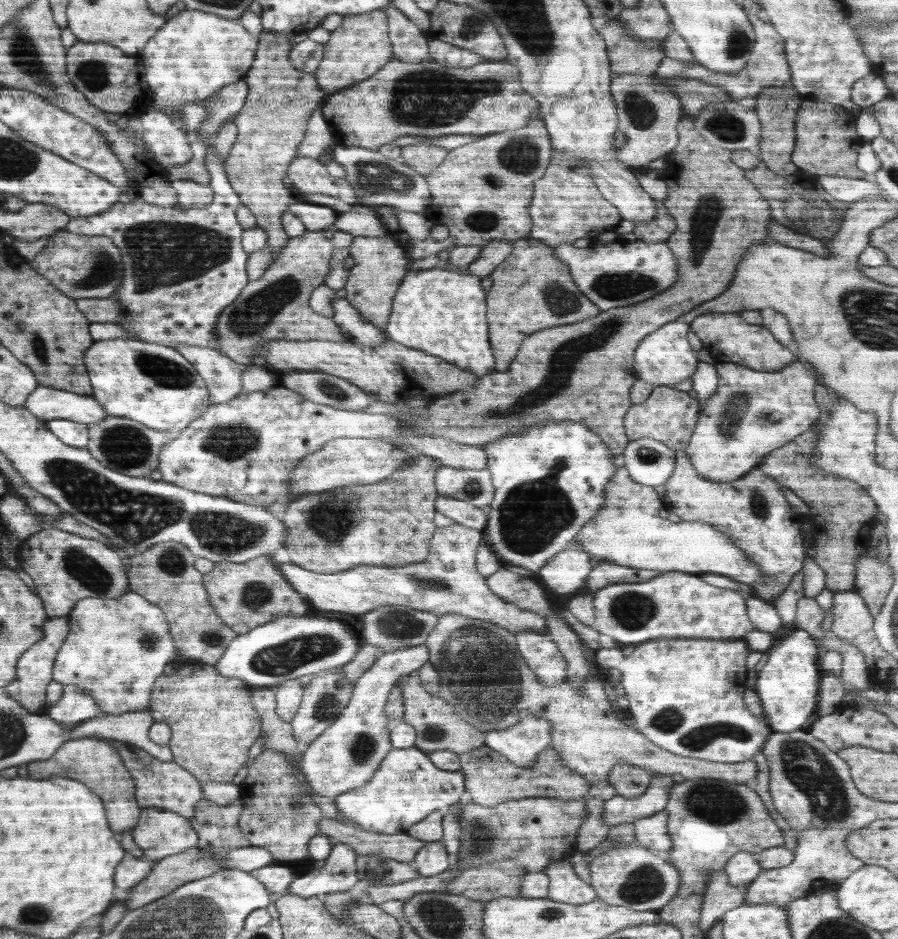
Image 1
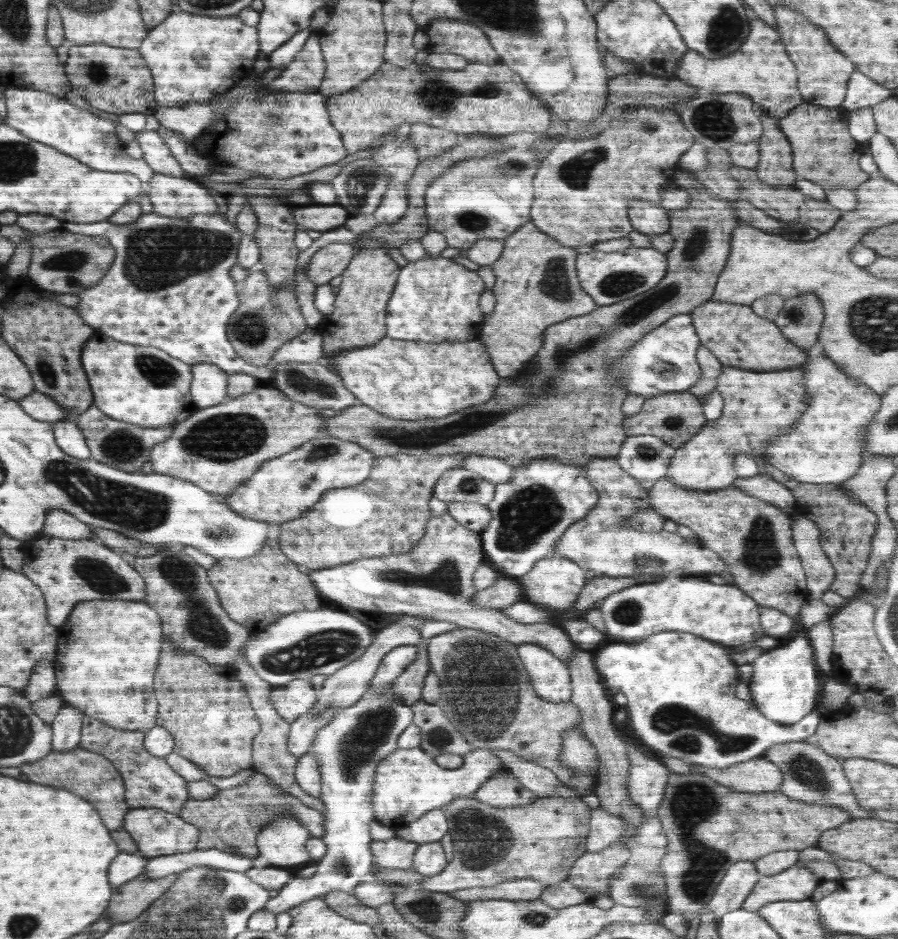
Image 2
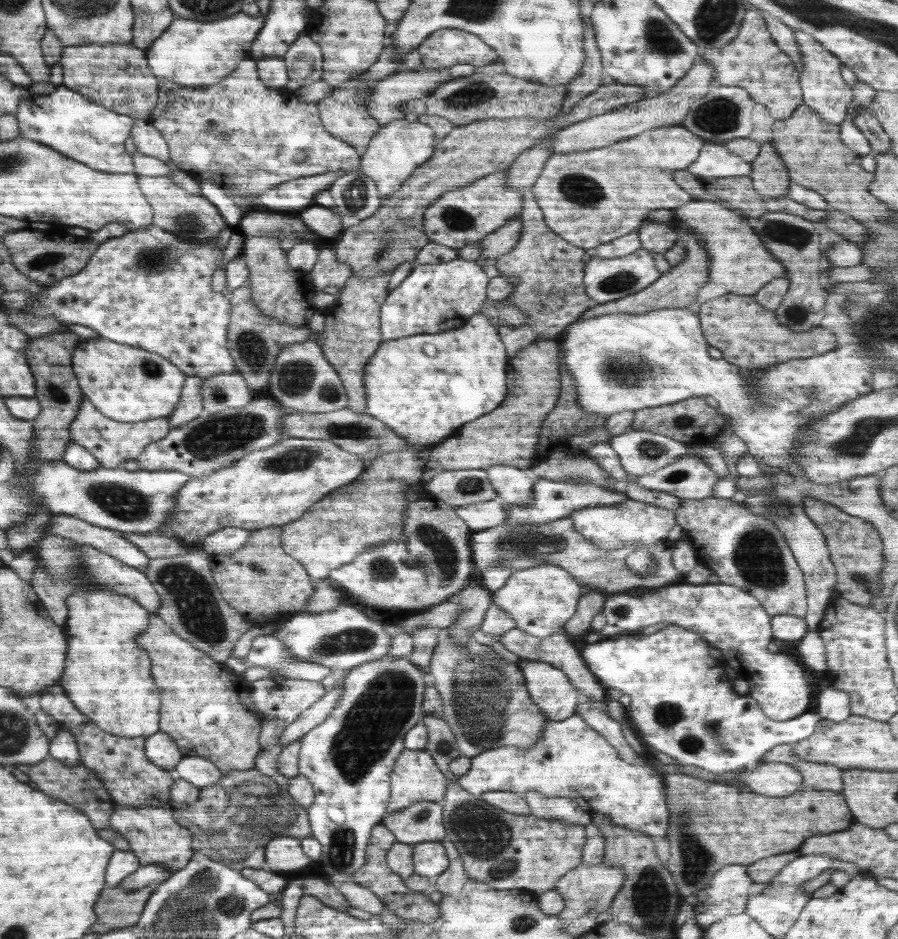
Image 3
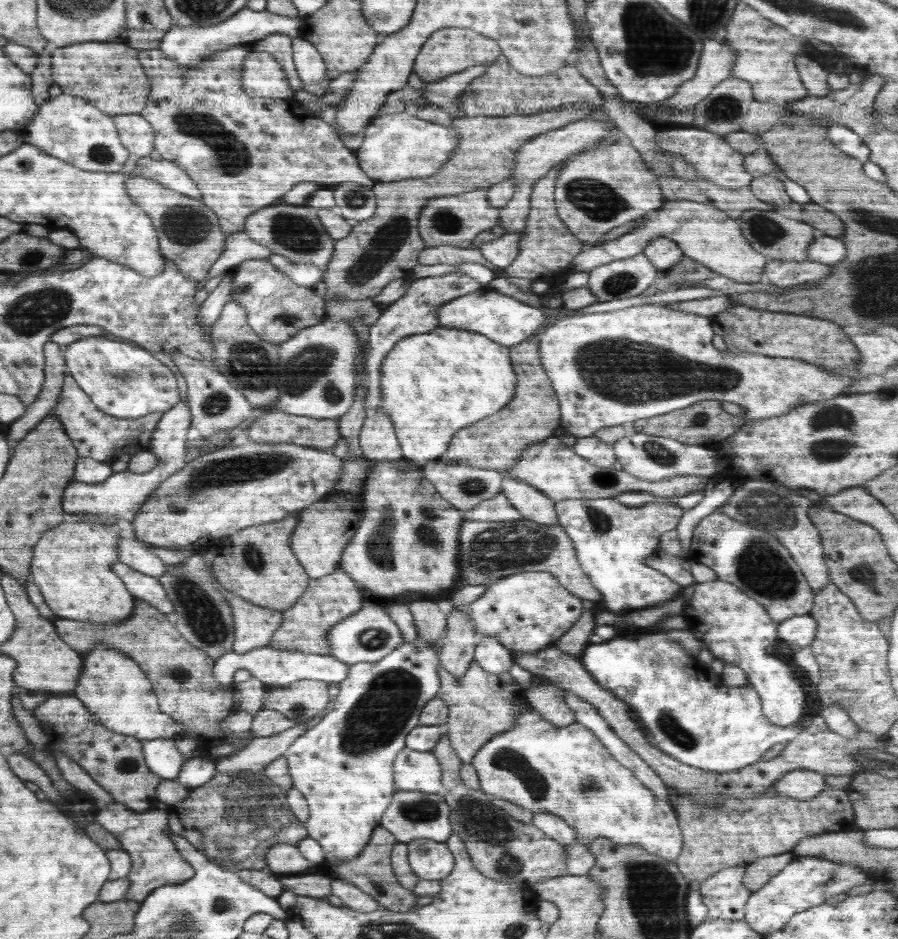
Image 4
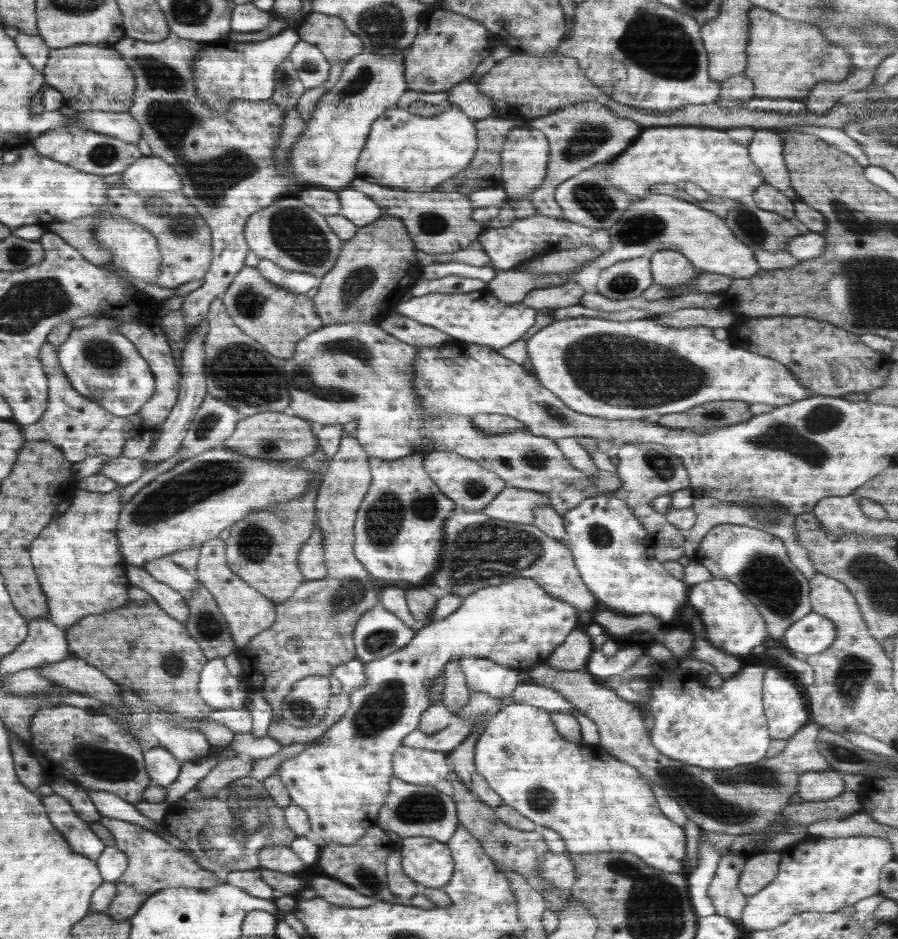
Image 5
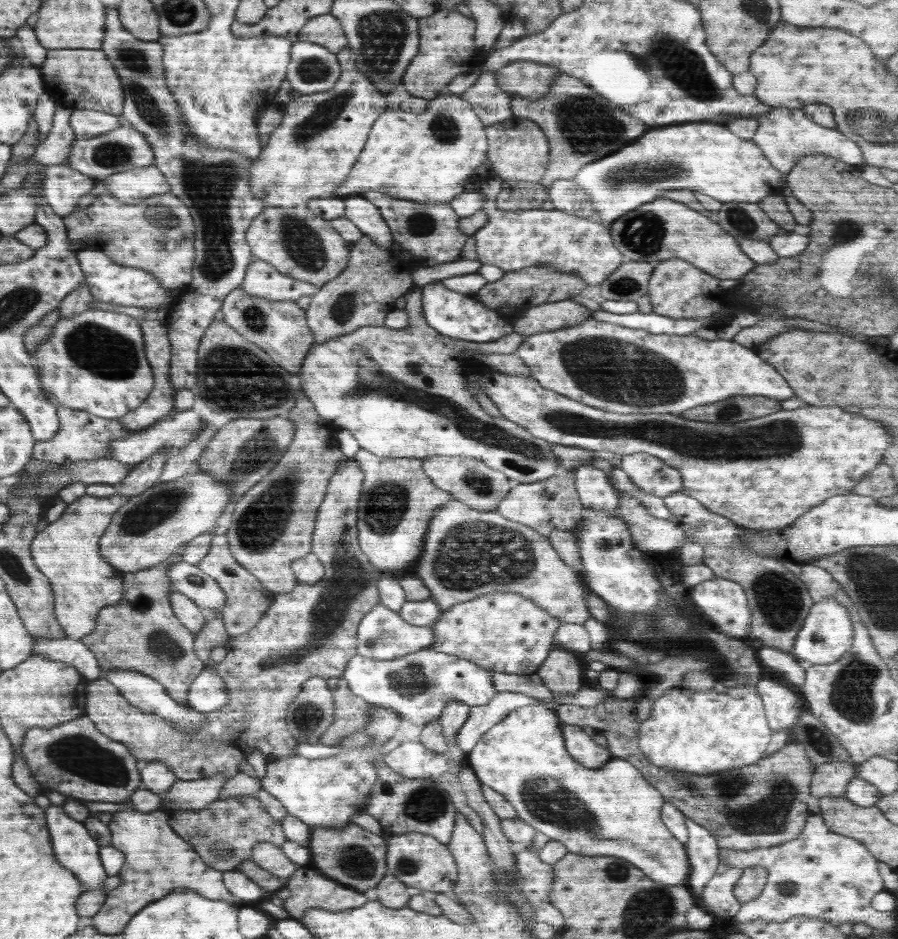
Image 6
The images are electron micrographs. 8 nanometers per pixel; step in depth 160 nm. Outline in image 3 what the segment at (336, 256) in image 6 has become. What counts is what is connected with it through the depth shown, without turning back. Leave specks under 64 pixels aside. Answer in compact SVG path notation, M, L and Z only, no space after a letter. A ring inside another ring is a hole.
M259 209L246 212L240 220L237 230L243 236L250 237L276 236L276 238L284 239L296 235L298 239L301 239L298 243L308 241L318 250L325 247L326 244L332 243L308 229L300 221L300 216L292 217L285 215L285 212L282 211Z

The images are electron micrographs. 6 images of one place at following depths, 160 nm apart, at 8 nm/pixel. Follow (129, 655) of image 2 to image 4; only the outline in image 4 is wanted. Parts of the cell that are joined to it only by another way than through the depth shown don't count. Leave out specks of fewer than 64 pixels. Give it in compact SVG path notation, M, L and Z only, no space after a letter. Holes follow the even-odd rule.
M91 514L67 518L54 529L47 530L33 549L31 577L39 586L43 599L54 610L57 618L109 624L109 622L127 620L135 612L136 599L112 569L112 565L120 561L117 553L119 549L117 542L122 539L119 529L116 524L104 525L102 519L104 519L103 516ZM96 646L88 656L82 655L82 658L85 664L82 676L78 677L77 686L71 693L97 717L102 726L141 741L162 737L175 738L186 732L183 724L160 710L153 684L142 672L141 667L126 654L106 646Z

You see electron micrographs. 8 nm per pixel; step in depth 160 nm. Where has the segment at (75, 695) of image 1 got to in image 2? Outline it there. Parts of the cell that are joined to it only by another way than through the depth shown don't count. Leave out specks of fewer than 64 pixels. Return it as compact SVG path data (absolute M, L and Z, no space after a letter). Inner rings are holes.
M67 704L58 711L54 720L49 724L53 726L53 747L55 751L72 750L79 745L81 739L84 714L80 710Z

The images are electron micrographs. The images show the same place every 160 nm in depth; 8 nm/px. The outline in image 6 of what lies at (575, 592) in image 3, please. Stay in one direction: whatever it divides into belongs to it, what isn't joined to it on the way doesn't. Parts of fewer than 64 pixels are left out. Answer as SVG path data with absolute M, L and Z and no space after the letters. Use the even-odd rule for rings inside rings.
M493 592L483 594L474 600L461 602L451 609L441 613L441 617L432 629L434 642L428 649L438 653L453 655L472 662L486 671L502 672L504 674L520 674L526 676L536 673L553 650L553 639L561 620L550 616L541 606L532 600L513 592ZM370 704L369 723L356 748L344 750L328 758L302 759L286 757L266 765L261 788L275 796L286 807L287 814L297 816L309 827L323 826L340 830L348 826L351 816L364 811L371 788L378 781L375 760L382 759L380 749L392 739L400 726L396 712Z

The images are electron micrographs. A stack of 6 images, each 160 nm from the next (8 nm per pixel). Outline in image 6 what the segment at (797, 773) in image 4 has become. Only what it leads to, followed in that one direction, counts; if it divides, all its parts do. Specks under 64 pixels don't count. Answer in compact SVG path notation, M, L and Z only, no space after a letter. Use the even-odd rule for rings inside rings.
M827 762L815 768L809 785L810 796L822 799L824 796L843 796L847 785L855 778L856 768L849 762Z

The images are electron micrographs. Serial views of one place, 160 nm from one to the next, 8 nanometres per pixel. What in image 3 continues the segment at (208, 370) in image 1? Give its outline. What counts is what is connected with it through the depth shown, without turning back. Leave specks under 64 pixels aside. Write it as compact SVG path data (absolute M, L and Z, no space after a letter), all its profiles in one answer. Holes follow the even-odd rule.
M188 376L184 381L181 390L181 400L179 405L174 409L173 414L167 418L171 429L190 422L193 418L200 416L204 410L203 398L201 395L201 384L205 377Z

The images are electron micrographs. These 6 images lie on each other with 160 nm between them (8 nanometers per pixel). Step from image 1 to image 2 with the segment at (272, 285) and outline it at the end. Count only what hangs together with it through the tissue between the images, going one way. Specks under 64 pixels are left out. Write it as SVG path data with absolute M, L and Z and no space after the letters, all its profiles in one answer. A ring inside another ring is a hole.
M332 242L319 248L305 268L305 276L317 286L329 284L335 276L340 276L356 254L352 243ZM262 270L250 272L244 280L237 282L239 306L232 313L226 332L235 353L247 363L259 367L268 364L285 342L296 338L307 328L296 300L296 273L298 272L294 271L294 283L278 285L278 288L272 288L267 281L266 272Z

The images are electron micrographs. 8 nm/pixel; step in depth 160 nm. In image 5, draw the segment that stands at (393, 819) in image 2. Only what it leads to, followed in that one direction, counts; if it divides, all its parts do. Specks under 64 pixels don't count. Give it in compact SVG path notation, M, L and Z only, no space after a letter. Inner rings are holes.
M510 704L506 708L502 708L492 720L488 723L486 730L480 735L475 746L475 770L477 774L480 774L486 783L492 787L494 792L497 792L502 799L502 802L514 810L518 811L522 816L529 818L532 822L535 822L538 827L548 827L555 830L562 835L565 840L565 846L569 853L599 853L599 852L623 852L635 854L639 859L646 862L647 865L654 867L658 870L663 870L666 873L680 873L686 872L687 869L684 865L686 856L686 835L684 835L684 829L678 826L677 822L670 820L659 809L656 797L650 788L650 784L639 774L638 770L635 770L626 762L622 762L619 758L612 756L609 752L606 752L599 744L581 745L578 743L570 742L566 740L556 729L550 713L543 708L536 708L536 706L528 706L526 704ZM402 744L393 754L392 770L395 778L406 783L434 786L448 778L450 763L445 752L410 748Z

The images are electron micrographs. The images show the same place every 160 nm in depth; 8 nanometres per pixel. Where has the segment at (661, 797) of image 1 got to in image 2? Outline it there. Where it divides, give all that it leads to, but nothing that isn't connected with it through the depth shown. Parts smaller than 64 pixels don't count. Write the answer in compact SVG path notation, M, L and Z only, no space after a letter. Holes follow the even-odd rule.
M600 806L593 808L586 850L591 853L604 850L621 838L625 828L625 820L620 815L610 814Z

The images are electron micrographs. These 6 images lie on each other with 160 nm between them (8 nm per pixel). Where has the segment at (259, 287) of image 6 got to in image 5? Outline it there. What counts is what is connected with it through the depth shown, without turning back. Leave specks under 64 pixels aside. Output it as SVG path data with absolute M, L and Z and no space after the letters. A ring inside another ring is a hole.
M260 259L256 268L266 280L277 284L278 288L286 288L286 290L290 290L294 294L305 294L312 288L321 286L322 278L319 276L286 270L276 266L275 262L268 259Z

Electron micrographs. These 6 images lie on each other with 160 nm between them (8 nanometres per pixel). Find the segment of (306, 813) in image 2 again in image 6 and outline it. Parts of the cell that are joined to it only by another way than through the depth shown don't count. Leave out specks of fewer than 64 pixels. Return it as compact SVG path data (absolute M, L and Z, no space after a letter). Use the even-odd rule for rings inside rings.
M253 795L218 798L204 810L177 810L170 815L173 830L194 846L206 866L221 873L237 870L245 860L251 860L253 845L270 843L280 847L287 841L281 823L275 821Z

